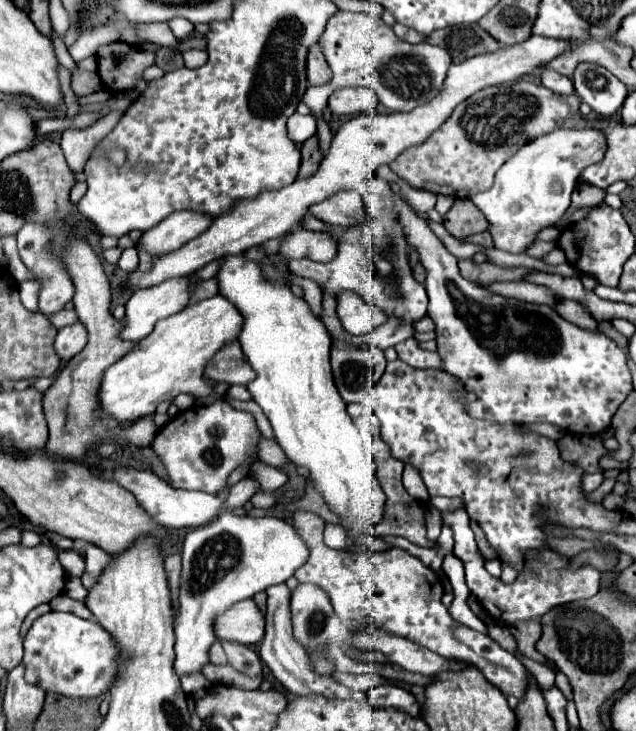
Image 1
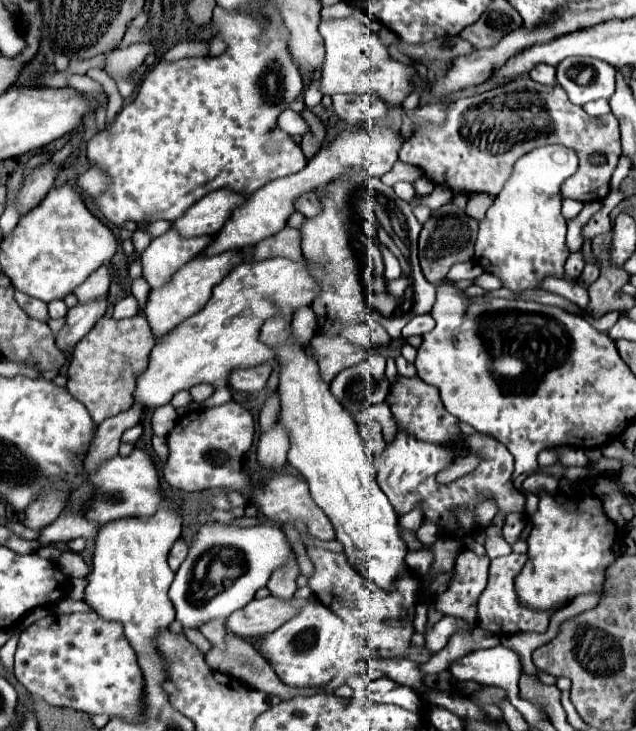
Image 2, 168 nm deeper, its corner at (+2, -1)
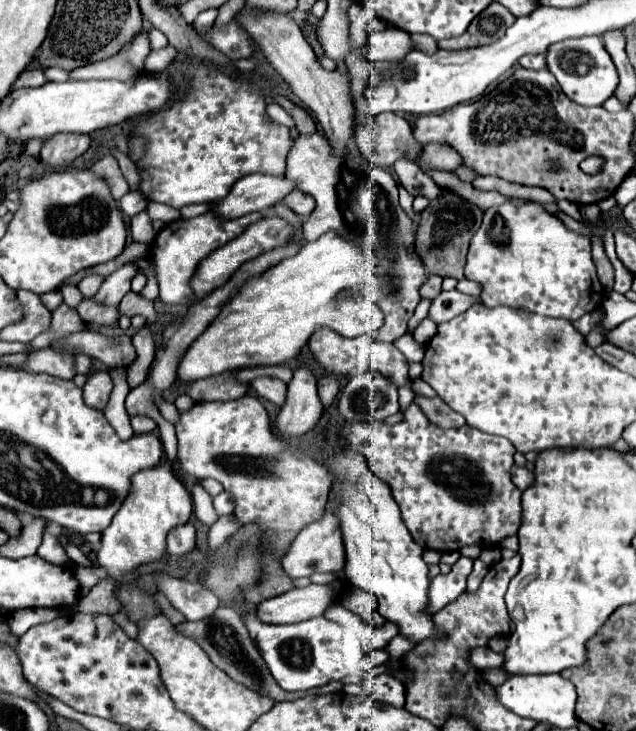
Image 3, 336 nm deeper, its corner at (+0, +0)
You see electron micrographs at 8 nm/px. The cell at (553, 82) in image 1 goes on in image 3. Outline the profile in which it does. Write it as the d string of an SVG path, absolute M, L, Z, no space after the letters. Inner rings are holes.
M543 54L523 56L523 58L519 60L519 64L521 64L523 68L527 68L527 70L547 70L547 66L545 66L545 56L543 56Z

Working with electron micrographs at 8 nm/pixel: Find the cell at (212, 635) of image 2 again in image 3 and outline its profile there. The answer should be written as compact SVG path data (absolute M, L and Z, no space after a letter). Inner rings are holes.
M161 576L157 580L159 588L165 592L167 600L187 618L187 620L205 620L215 614L219 608L217 596L205 590L199 582L183 582L181 578Z

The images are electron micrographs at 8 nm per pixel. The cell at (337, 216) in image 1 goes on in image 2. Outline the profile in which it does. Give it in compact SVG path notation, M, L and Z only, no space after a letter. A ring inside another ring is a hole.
M305 193L301 197L295 199L295 209L299 213L303 213L305 217L313 217L321 211L321 203L319 203L319 197L315 193Z

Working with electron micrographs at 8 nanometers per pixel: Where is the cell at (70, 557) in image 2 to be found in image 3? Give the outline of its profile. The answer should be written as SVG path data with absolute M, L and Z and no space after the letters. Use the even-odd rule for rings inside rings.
M77 564L75 570L73 570L73 574L75 574L75 578L79 580L79 584L81 584L81 586L87 586L87 588L91 588L91 586L95 586L95 584L99 582L97 574L95 574L93 568L89 568L89 566Z

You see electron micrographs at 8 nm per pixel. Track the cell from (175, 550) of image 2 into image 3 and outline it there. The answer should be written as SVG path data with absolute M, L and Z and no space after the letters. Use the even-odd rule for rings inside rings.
M193 524L177 526L167 536L167 552L171 556L185 556L195 550L195 528Z

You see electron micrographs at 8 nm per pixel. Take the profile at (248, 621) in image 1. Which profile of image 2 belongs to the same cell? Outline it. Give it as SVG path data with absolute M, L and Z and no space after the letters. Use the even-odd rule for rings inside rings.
M265 597L253 599L247 607L235 611L227 619L227 629L239 637L263 637L289 619L293 619L301 609L299 599L279 599L279 597Z

